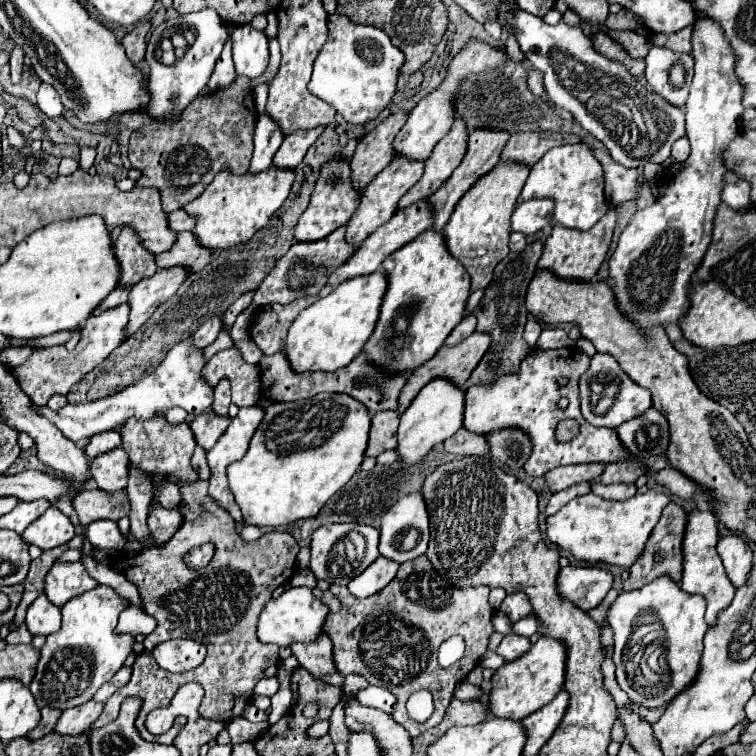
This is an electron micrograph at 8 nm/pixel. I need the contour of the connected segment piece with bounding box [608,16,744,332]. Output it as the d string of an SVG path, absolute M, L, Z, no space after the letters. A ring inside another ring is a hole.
M700 16L700 18L696 18L696 22L694 22L694 34L692 34L692 56L694 56L694 60L696 60L696 66L694 66L694 78L692 78L692 86L690 86L690 94L688 94L688 100L686 100L686 136L688 136L688 140L690 140L690 156L680 164L680 170L676 172L676 174L672 174L672 176L666 176L664 178L664 196L660 196L660 198L656 198L656 202L652 204L652 206L648 206L648 208L644 208L644 210L638 210L634 216L632 216L632 220L630 220L630 224L624 228L624 232L620 234L620 240L618 240L618 248L614 250L614 254L610 256L610 260L608 260L608 268L610 268L610 278L614 280L614 294L616 294L616 304L620 306L620 312L630 320L630 322L634 322L642 332L650 332L652 328L656 328L656 326L662 326L662 324L666 324L666 322L680 322L680 318L684 316L684 312L688 312L688 282L690 282L690 278L692 278L692 274L698 270L698 266L700 266L700 262L702 262L702 258L704 258L704 254L706 254L706 250L708 250L708 246L710 246L710 238L712 238L712 230L714 230L714 216L716 216L716 210L718 210L718 206L720 206L720 194L722 194L722 188L724 188L724 176L726 176L726 172L728 172L728 168L724 166L724 160L722 160L722 154L724 154L724 150L728 148L728 142L732 142L738 134L740 134L740 116L742 116L742 112L744 112L744 106L742 106L742 102L740 102L740 98L744 96L744 86L740 84L740 80L736 78L736 74L734 74L734 52L732 52L732 48L730 48L730 44L726 42L726 38L724 38L724 32L720 30L720 26L716 26L716 22L712 20L712 18L708 18L708 16Z

